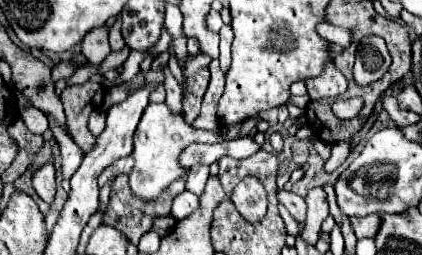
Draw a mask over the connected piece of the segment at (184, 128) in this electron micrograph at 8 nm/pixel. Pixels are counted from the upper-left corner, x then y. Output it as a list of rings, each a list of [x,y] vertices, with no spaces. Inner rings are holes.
[[[162,103],[162,105],[148,105],[140,125],[134,135],[134,167],[130,171],[130,189],[134,195],[138,195],[144,201],[154,201],[174,179],[182,177],[184,170],[178,165],[180,153],[190,145],[190,143],[205,142],[208,144],[222,143],[222,137],[216,131],[202,131],[194,129],[180,115],[172,115],[172,111]]]

